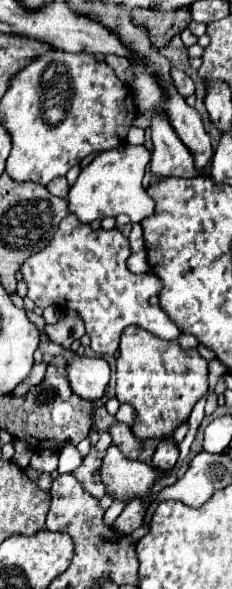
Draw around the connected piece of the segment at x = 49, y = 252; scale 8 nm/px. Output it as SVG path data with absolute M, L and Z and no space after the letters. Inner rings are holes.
M67 214L59 224L53 242L21 266L29 290L27 296L39 308L59 306L75 310L85 324L91 338L91 350L97 356L115 354L123 328L131 324L141 326L163 340L179 338L181 330L169 320L163 308L149 304L149 298L161 292L161 280L153 272L131 274L127 270L129 256L129 240L117 228L93 230L89 224L81 224L73 214Z

